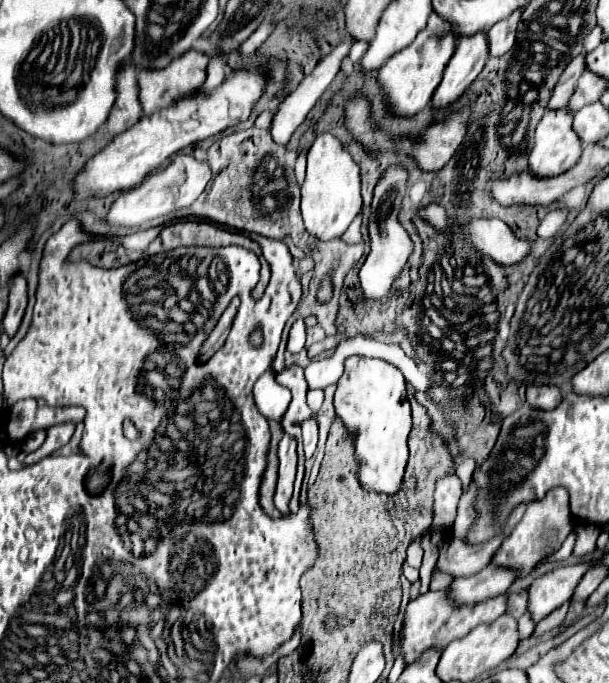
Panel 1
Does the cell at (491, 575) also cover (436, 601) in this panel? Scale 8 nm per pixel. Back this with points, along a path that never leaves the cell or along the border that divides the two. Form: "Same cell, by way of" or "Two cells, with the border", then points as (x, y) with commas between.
Two cells, with the border (447, 589), (447, 595), (458, 606), (473, 606), (479, 604), (480, 602), (485, 602), (490, 598), (495, 598), (499, 595), (504, 595)

